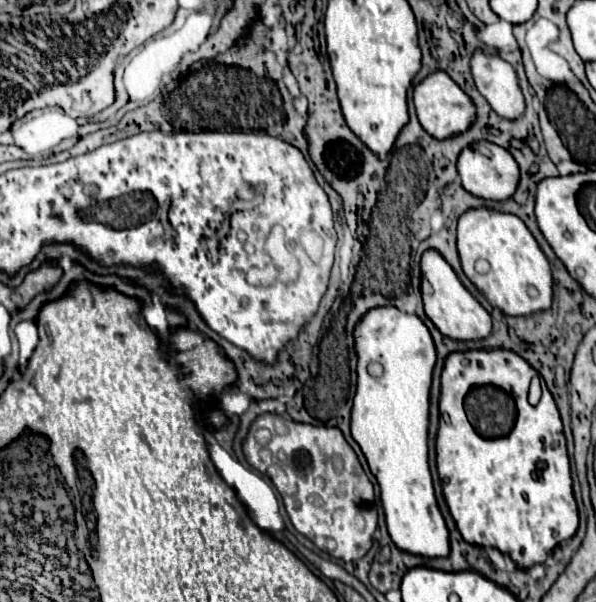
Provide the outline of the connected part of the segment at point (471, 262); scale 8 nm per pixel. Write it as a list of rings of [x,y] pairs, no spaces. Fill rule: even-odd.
[[[487,207],[467,209],[459,217],[457,225],[457,249],[465,275],[485,293],[491,305],[499,307],[507,315],[531,315],[551,307],[553,279],[545,253],[537,245],[527,225],[513,213],[501,213]],[[485,259],[489,263],[487,273],[477,273],[475,263]]]

